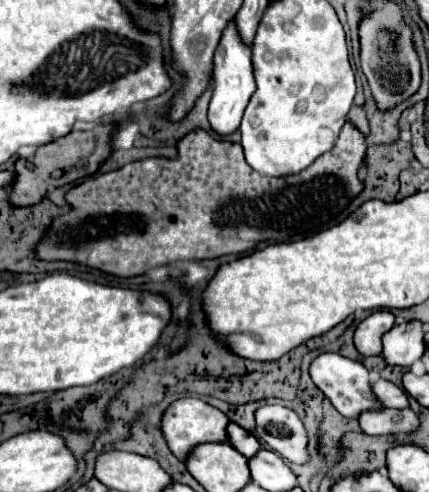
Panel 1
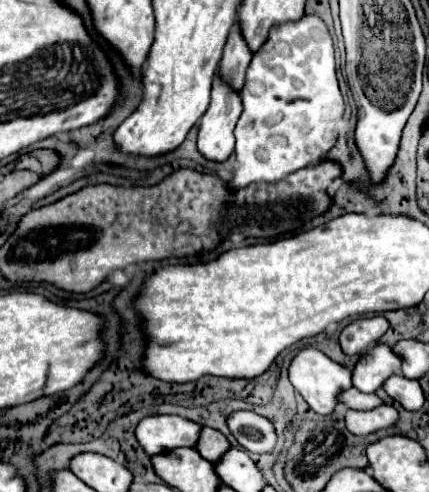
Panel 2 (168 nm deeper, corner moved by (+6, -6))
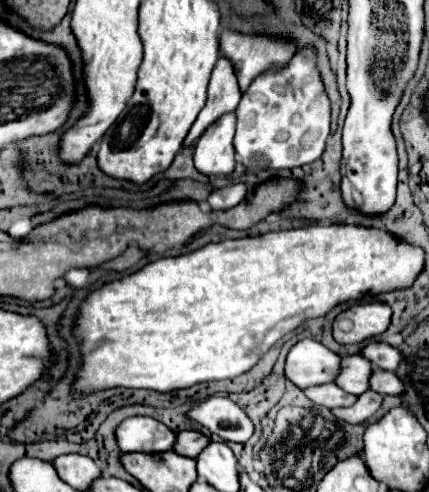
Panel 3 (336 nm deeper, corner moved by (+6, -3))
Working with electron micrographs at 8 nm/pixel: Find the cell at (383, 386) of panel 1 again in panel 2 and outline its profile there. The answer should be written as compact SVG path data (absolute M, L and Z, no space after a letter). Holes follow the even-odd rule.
M350 387L348 391L344 391L344 395L340 395L340 403L346 405L348 409L368 411L372 407L378 407L382 403L382 399L376 397L374 393L362 393L356 387Z

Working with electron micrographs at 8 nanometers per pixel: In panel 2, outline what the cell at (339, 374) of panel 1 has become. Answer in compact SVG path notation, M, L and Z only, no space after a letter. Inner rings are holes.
M304 347L296 353L296 357L292 359L292 363L288 367L288 377L290 377L290 383L294 385L294 389L304 397L304 401L320 415L330 415L338 407L336 395L340 391L352 387L350 369L332 361L330 357L326 357L316 347Z

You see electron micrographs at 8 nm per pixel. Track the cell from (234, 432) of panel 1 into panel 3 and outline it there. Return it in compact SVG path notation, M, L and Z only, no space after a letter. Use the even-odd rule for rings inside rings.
M182 430L178 434L178 440L174 444L174 450L180 452L182 456L188 456L188 458L196 458L206 446L210 444L210 438L196 432L196 430Z

